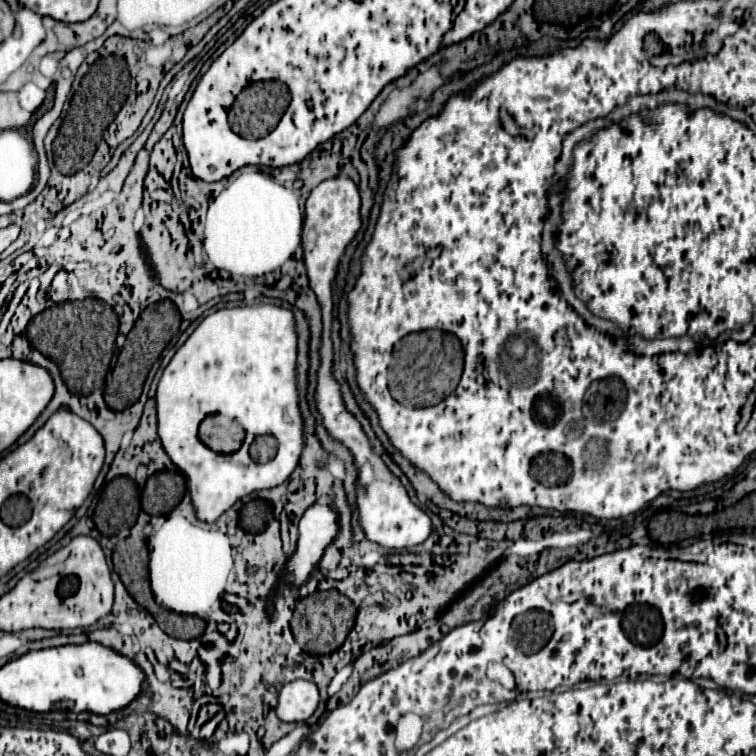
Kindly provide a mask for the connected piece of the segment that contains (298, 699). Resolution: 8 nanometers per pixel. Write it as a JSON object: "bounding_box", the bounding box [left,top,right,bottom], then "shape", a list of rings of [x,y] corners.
{"bounding_box":[276,679,320,723],"shape":[[[296,679],[282,687],[278,695],[276,715],[280,721],[300,723],[306,721],[316,711],[318,701],[320,701],[318,687],[312,681]]]}

